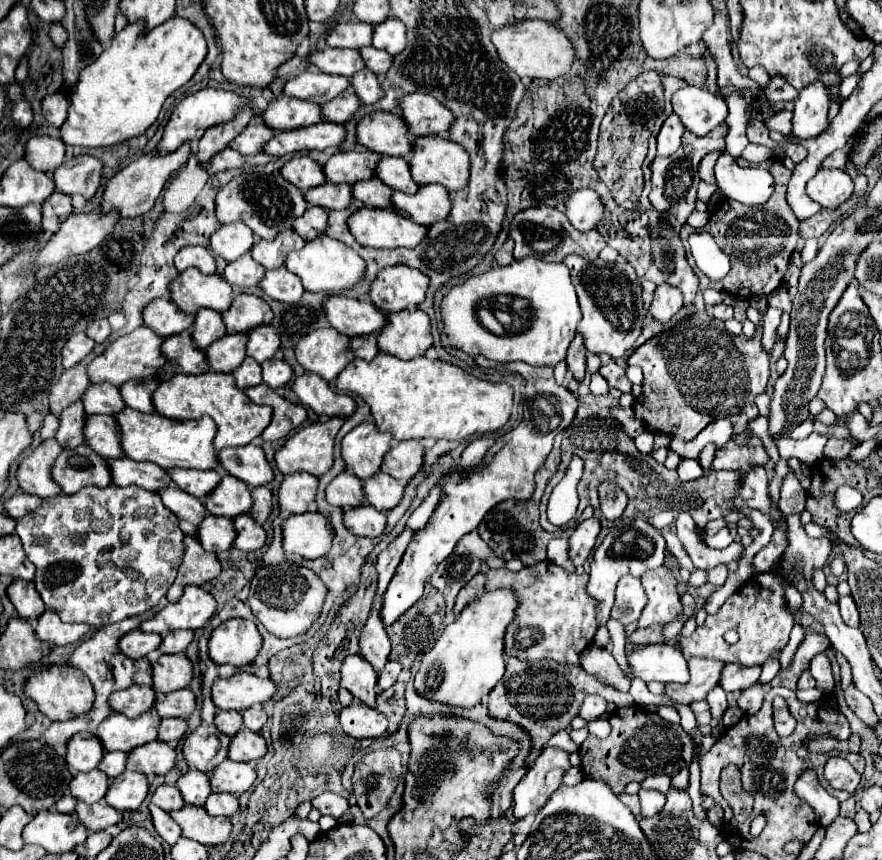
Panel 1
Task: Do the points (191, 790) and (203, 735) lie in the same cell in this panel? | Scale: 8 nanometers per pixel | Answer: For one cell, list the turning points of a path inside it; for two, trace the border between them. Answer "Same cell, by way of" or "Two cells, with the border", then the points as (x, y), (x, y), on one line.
Two cells, with the border (189, 767), (197, 768), (198, 770), (200, 770), (200, 772), (205, 772), (207, 775), (209, 775)

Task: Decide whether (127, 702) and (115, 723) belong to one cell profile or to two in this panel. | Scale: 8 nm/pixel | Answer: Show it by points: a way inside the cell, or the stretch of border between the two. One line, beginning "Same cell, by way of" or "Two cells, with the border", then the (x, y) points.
Two cells, with the border (111, 711), (124, 714), (124, 716), (128, 716), (128, 718), (137, 718), (140, 714), (145, 714), (146, 712), (149, 712), (151, 709), (153, 709)

